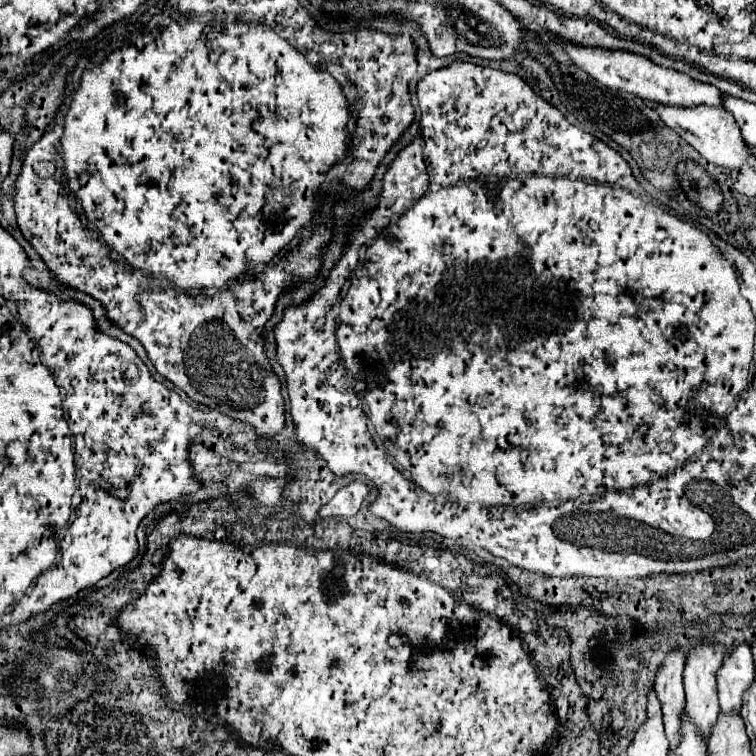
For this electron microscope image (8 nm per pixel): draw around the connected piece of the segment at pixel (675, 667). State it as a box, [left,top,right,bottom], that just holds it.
[654,651,686,747]

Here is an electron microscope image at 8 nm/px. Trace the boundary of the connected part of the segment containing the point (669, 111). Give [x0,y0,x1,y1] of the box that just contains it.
[648,103,754,169]

